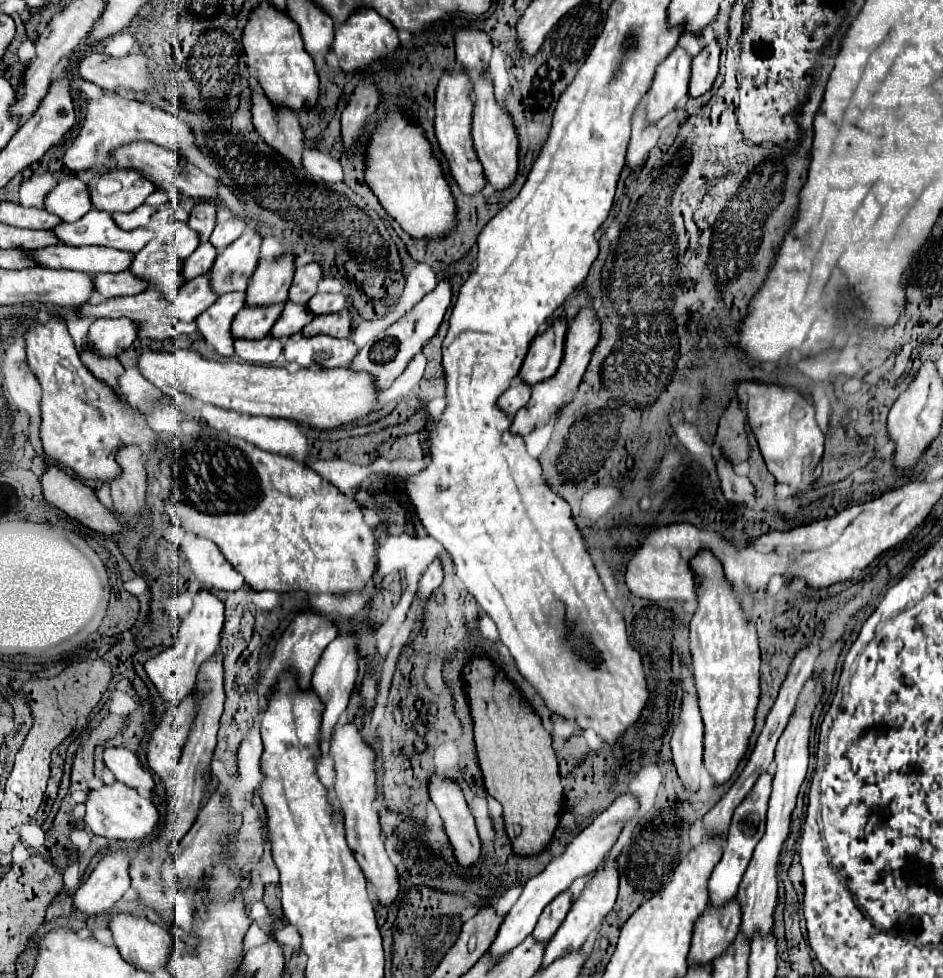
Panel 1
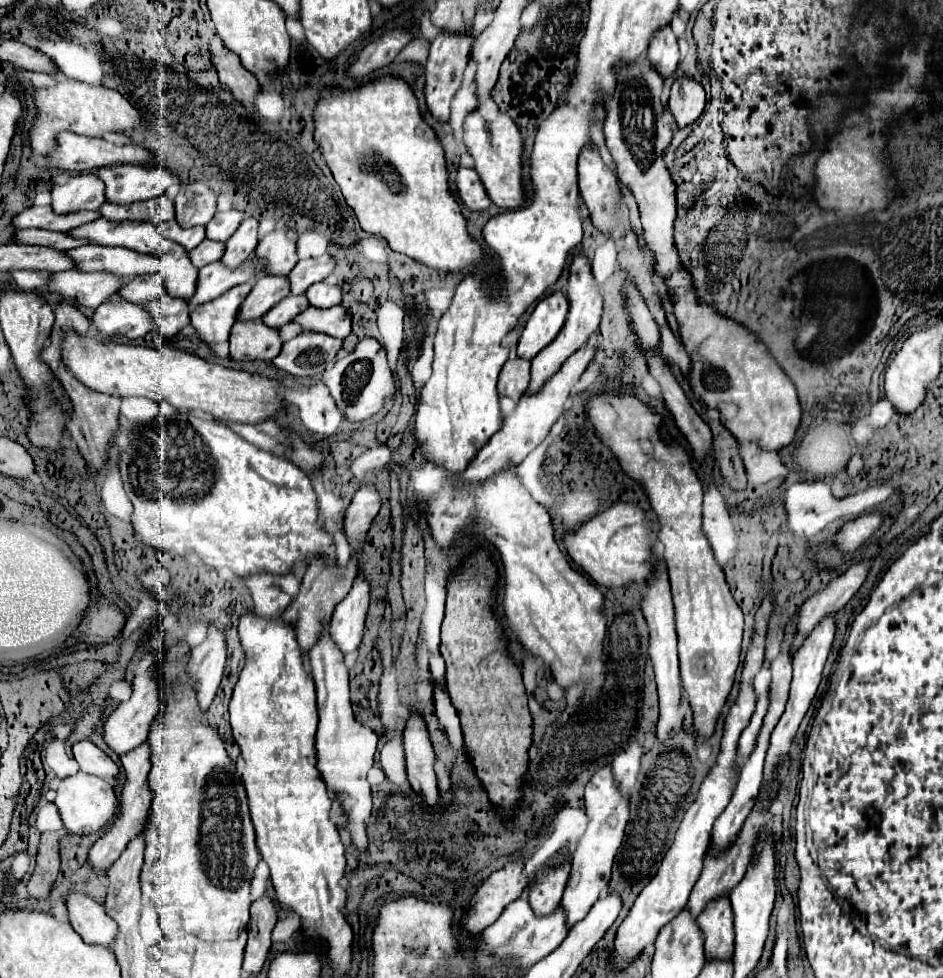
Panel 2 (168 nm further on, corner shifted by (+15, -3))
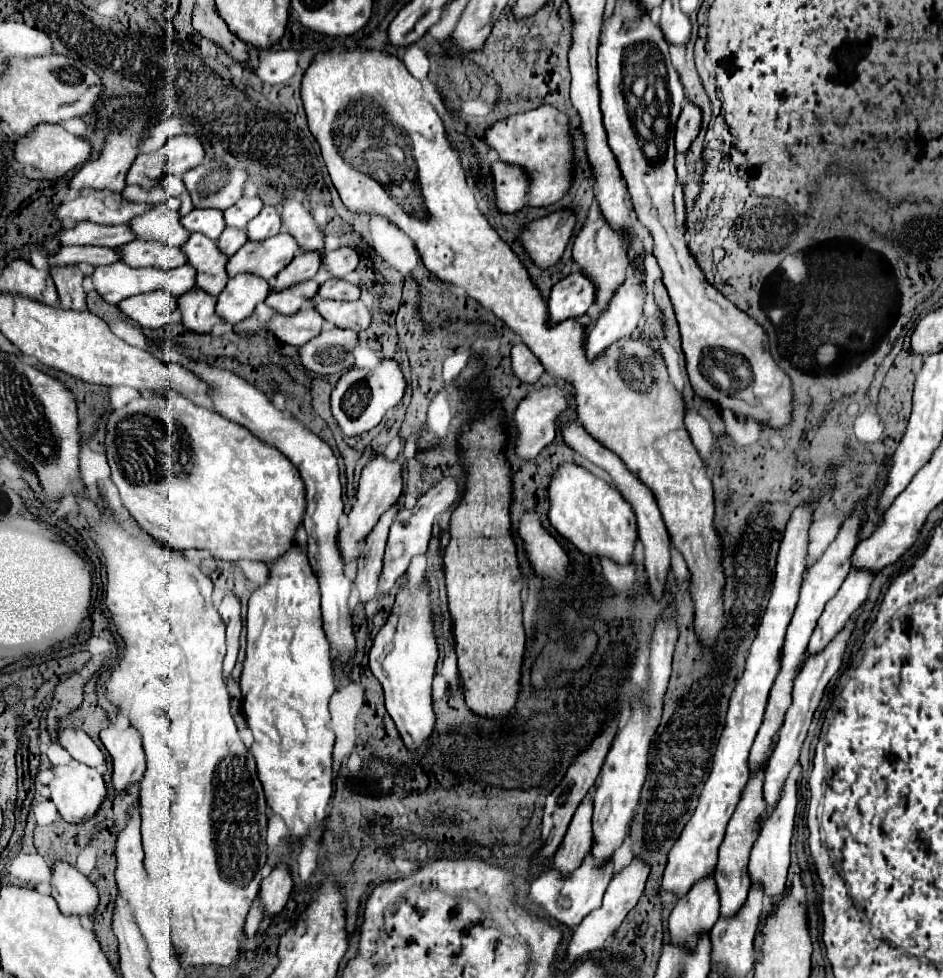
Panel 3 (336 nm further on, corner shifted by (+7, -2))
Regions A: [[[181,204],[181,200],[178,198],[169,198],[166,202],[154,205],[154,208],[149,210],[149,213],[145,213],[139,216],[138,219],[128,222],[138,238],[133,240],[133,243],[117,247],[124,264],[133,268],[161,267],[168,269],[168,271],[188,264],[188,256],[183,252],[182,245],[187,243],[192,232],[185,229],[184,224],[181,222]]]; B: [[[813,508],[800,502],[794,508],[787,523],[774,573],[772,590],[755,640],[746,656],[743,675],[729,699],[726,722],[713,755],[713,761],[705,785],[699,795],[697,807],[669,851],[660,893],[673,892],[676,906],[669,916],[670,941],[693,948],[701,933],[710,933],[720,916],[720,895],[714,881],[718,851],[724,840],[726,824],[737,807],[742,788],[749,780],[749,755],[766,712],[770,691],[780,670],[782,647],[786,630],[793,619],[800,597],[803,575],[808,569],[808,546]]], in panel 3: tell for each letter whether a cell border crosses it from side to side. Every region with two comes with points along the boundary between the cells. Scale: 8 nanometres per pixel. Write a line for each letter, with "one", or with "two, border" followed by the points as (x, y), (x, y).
A: two, border (138, 238), (157, 239), (164, 243), (181, 247)
B: two, border (713, 873), (704, 875), (685, 893), (675, 898)

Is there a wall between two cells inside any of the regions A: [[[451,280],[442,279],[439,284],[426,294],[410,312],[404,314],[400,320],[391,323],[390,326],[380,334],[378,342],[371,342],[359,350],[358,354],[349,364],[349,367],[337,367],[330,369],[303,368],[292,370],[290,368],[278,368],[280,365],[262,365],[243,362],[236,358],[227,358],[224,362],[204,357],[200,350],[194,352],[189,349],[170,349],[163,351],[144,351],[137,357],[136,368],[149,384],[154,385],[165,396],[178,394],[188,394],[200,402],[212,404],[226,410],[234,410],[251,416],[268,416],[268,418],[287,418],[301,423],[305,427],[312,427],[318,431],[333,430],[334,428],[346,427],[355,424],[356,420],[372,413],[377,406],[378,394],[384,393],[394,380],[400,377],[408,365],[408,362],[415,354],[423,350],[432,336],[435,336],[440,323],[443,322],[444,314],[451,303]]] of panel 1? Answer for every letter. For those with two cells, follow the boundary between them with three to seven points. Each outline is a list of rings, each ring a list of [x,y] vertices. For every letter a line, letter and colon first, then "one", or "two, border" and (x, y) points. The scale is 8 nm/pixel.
A: two, border (348, 369), (366, 373), (371, 378), (373, 388), (378, 393)

